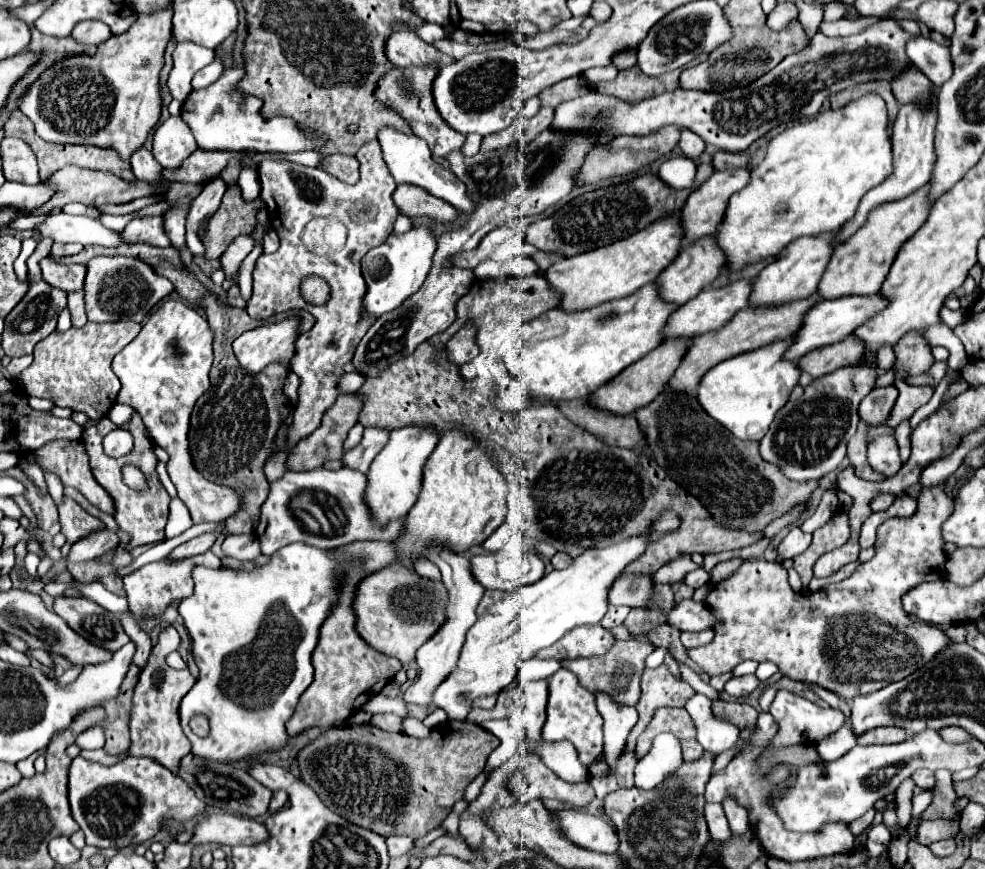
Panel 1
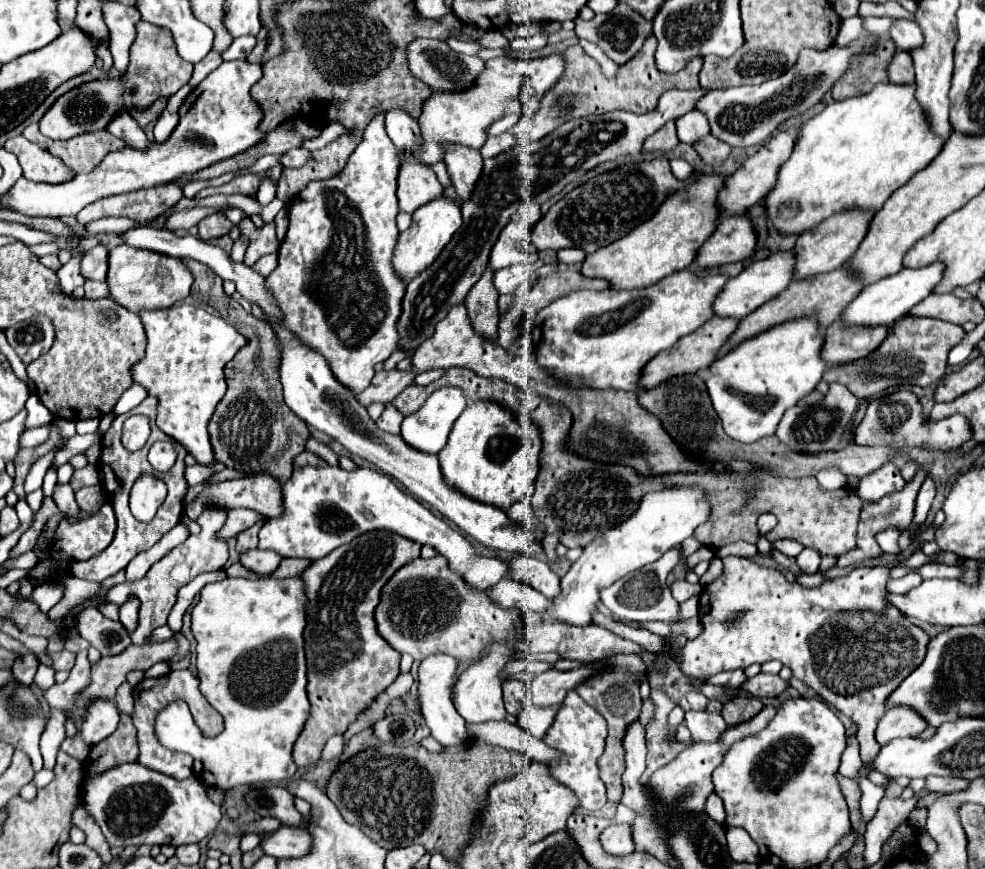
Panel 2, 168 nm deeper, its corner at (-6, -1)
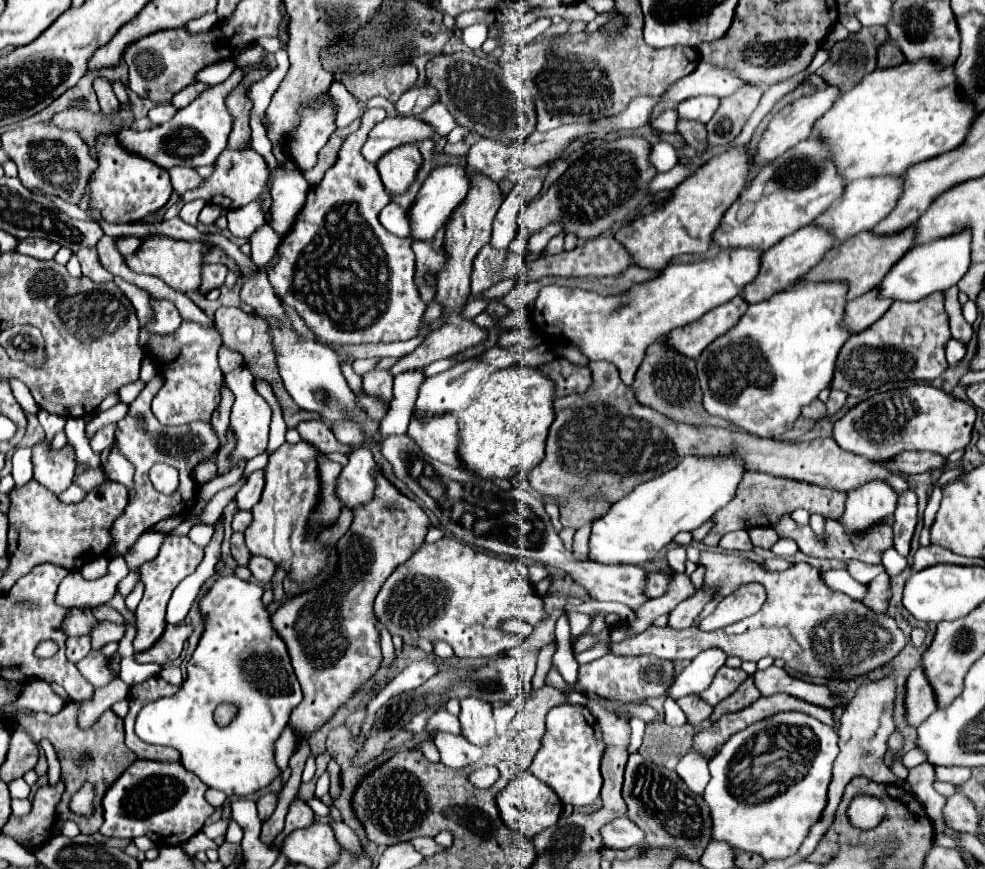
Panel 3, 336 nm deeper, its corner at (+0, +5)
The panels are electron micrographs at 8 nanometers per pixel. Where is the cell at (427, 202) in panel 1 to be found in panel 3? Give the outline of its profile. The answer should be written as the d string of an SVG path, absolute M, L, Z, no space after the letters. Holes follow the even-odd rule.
M414 143L394 147L376 161L376 169L386 191L398 195L410 187L420 165L422 165L422 155Z

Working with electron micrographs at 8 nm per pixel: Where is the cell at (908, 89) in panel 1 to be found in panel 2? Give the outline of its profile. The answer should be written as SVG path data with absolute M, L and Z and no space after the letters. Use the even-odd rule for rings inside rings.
M898 51L894 55L894 63L890 63L890 83L908 85L914 83L914 61L908 51Z

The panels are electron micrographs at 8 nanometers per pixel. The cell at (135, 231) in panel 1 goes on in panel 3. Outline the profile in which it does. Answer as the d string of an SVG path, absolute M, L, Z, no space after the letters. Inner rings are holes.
M226 149L214 163L214 171L210 177L206 177L198 187L186 191L182 195L182 201L192 201L196 197L204 197L204 201L212 201L214 205L220 205L224 209L238 209L252 201L262 201L262 211L268 213L270 207L270 195L268 195L268 165L262 155L258 155L254 149L246 151L232 151Z

